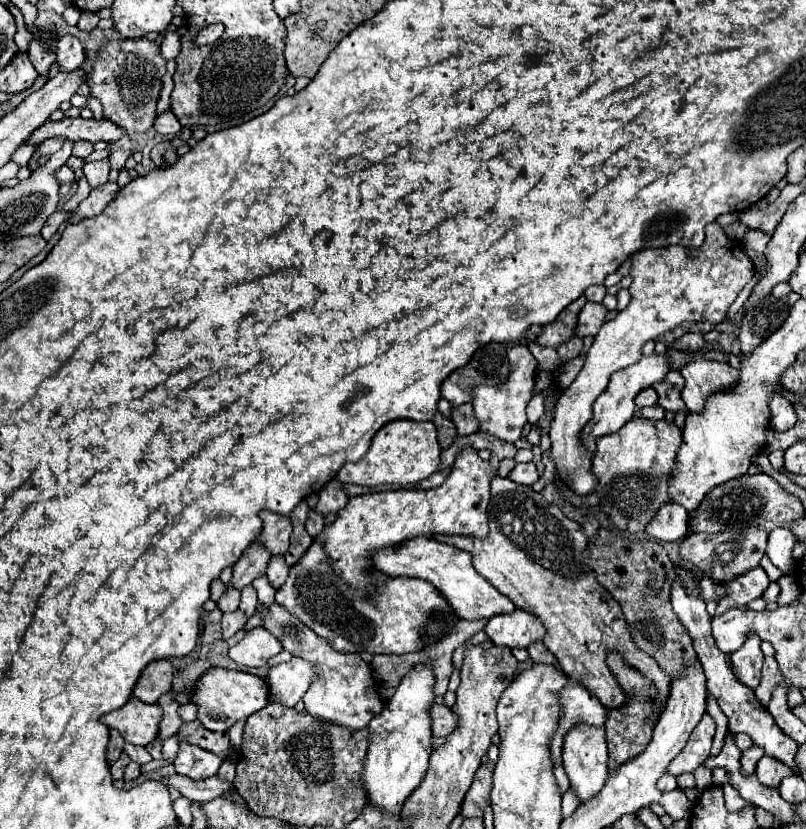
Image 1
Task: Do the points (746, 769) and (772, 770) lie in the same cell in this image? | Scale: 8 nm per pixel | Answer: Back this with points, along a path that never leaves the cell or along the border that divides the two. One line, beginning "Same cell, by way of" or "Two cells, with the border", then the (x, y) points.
Two cells, with the border (755, 774), (757, 763), (761, 760), (761, 757), (763, 757), (763, 755), (766, 754)

